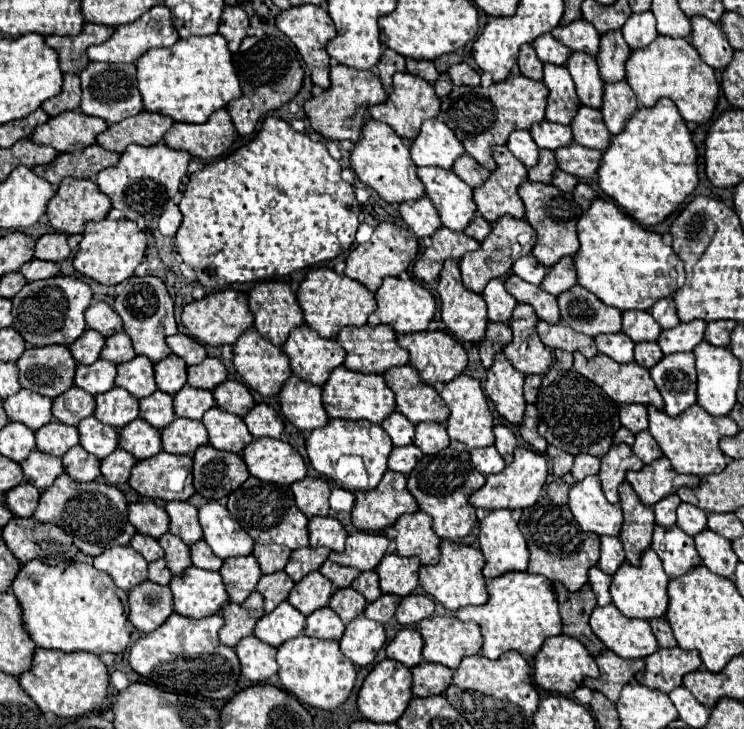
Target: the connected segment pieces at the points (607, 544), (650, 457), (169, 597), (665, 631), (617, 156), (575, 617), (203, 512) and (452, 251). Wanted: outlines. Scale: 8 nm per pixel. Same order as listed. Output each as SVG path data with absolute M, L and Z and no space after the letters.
M601 536L601 560L599 560L599 568L605 574L613 576L623 562L625 562L625 552L623 552L623 546L621 546L619 538Z
M643 430L641 434L637 434L637 436L635 436L633 452L635 452L643 462L647 462L647 464L651 464L651 462L655 462L657 458L661 458L661 456L663 456L663 452L661 452L659 444L655 442L655 438L653 438L647 430Z
M143 582L129 592L129 620L139 632L153 632L173 614L173 594L169 586Z
M655 618L649 624L651 624L653 634L655 634L655 638L657 638L657 642L659 642L661 648L673 648L673 646L677 646L673 630L671 630L671 626L669 626L669 622L665 618L659 618L659 620Z
M661 98L653 108L639 108L625 130L611 138L597 176L599 188L643 226L657 226L679 210L699 184L699 152L677 106Z
M555 582L553 586L555 586L557 600L559 600L561 616L563 616L563 622L565 622L563 634L577 638L583 646L587 646L587 650L593 656L599 656L605 646L593 634L593 630L589 626L589 616L591 616L591 612L597 606L597 600L595 600L593 590L589 588L589 584L585 584L581 592L569 592L559 582Z
M211 500L205 506L201 506L199 522L203 528L203 540L219 558L227 560L235 556L247 556L253 552L253 538L219 502Z
M439 228L431 236L431 242L433 244L429 248L425 248L425 252L415 262L415 268L413 268L415 276L423 282L439 280L445 260L449 260L449 258L461 260L467 252L475 252L481 248L481 244L477 240L465 236L463 232L457 234L449 228Z

